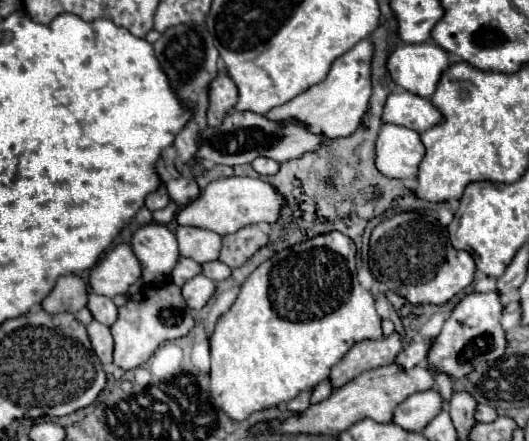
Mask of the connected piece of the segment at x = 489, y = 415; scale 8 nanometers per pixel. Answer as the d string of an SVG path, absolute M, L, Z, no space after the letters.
M478 404L478 408L476 408L476 420L478 422L494 422L496 418L498 418L498 412L492 406Z

